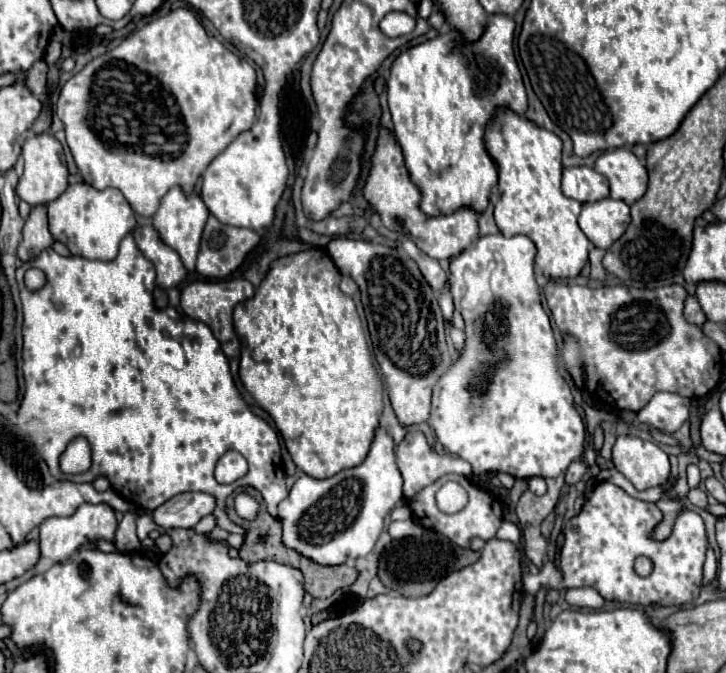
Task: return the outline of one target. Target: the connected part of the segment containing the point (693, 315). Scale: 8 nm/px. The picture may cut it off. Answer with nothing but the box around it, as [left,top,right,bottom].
[684,296,706,326]

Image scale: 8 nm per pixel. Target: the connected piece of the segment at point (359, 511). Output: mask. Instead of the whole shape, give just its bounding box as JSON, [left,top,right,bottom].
[278,428,402,566]

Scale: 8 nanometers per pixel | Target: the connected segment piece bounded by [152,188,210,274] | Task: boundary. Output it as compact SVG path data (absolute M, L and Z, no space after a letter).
M172 188L162 200L160 200L160 208L152 218L152 224L156 228L156 232L160 234L160 240L170 246L172 250L176 250L176 254L180 256L184 268L192 274L194 272L194 264L196 264L196 254L198 254L198 246L200 246L200 236L202 236L202 228L208 220L208 208L206 204L200 200L200 196L192 194L186 196L180 188Z

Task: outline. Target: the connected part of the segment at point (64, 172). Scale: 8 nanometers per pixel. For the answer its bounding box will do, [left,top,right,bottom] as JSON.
[16,134,68,206]

